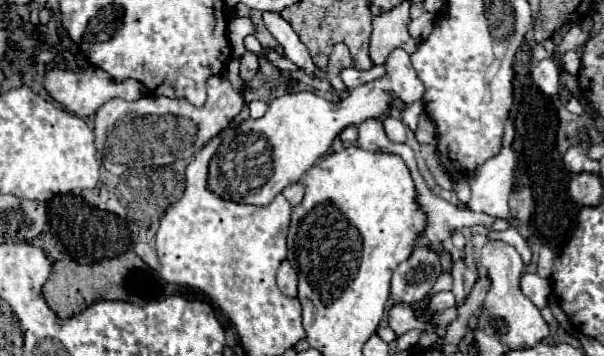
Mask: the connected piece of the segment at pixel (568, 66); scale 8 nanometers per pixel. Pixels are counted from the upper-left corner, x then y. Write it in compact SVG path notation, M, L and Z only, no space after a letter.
M567 51L567 53L563 55L563 67L565 67L565 71L567 71L569 75L577 75L579 63L581 63L581 59L579 59L579 53L577 53L577 51Z

